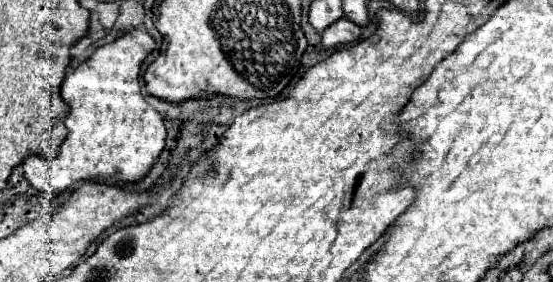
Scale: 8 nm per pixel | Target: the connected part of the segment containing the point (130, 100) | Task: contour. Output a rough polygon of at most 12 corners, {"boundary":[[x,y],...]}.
{"boundary":[[134,29],[66,75],[68,137],[28,157],[32,187],[138,183],[164,149]]}

